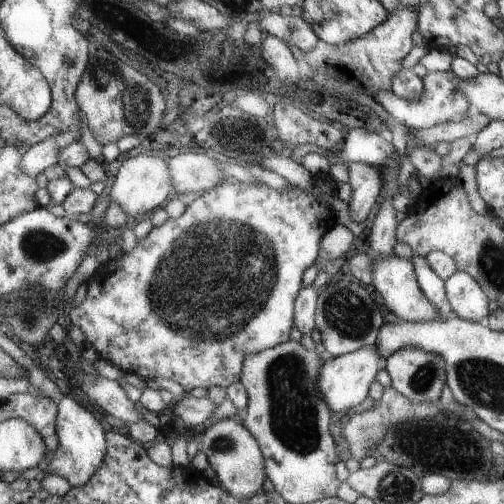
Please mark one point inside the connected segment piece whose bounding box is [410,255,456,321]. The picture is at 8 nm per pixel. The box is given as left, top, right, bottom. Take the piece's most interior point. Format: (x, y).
(433, 286)

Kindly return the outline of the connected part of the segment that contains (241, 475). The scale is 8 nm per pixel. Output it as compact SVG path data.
M235 418L219 419L208 427L200 437L202 451L206 454L209 466L214 470L216 483L239 500L251 500L261 492L263 480L268 478L267 460L258 440Z

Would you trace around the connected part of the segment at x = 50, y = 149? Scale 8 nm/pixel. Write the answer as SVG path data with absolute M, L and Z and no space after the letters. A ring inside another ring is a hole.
M53 136L43 144L38 144L21 151L23 156L23 168L36 177L37 174L43 173L49 166L55 166L67 146L59 144L59 138Z

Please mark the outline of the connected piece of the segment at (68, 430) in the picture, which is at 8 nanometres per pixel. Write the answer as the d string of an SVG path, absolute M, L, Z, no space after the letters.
M63 395L57 407L59 414L56 428L59 432L59 446L51 454L46 471L39 473L39 478L57 474L65 478L72 487L85 486L97 474L97 470L101 468L101 464L105 462L108 456L108 432L105 432L103 424L93 416L91 410L87 410L83 404L73 400L69 395Z

